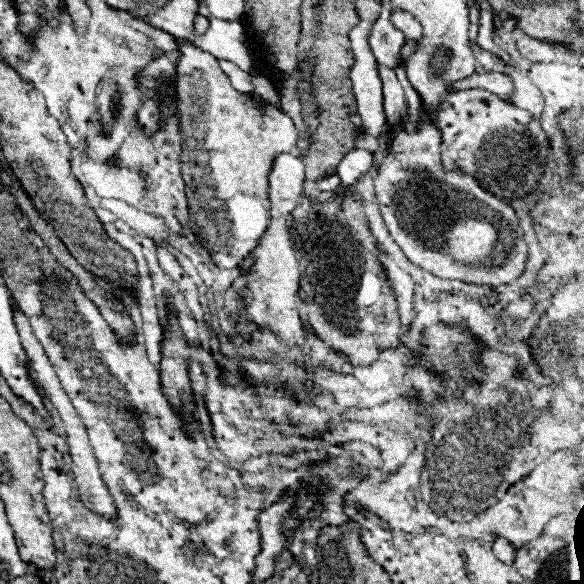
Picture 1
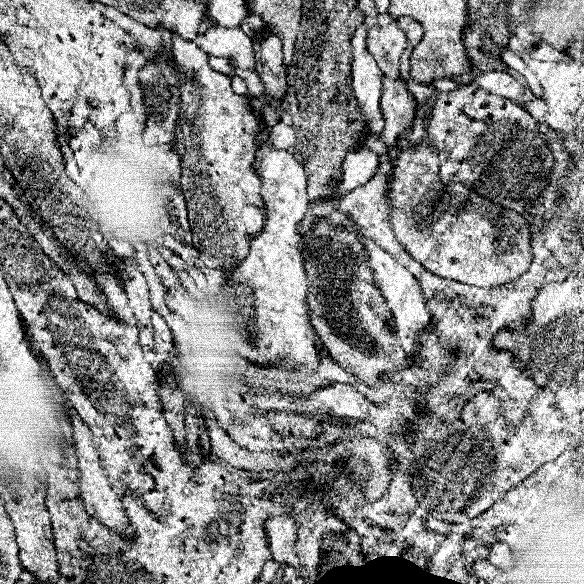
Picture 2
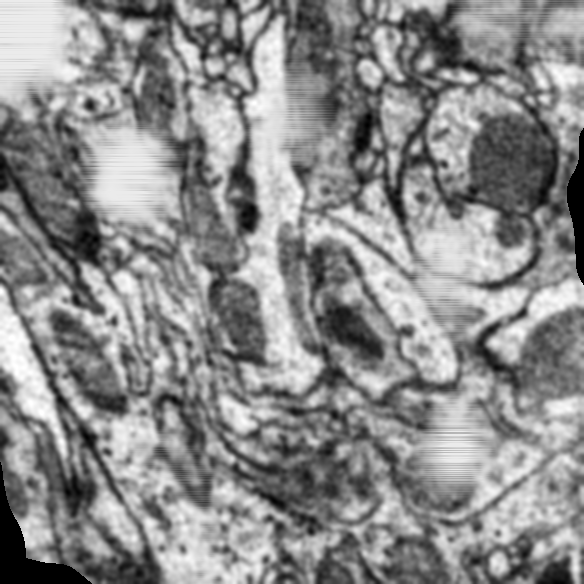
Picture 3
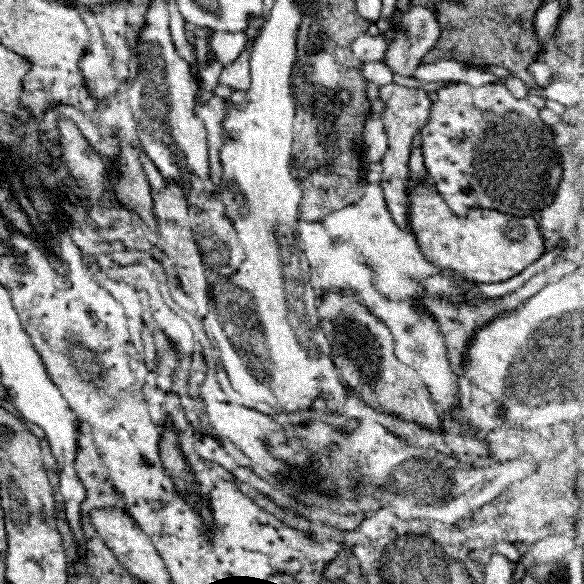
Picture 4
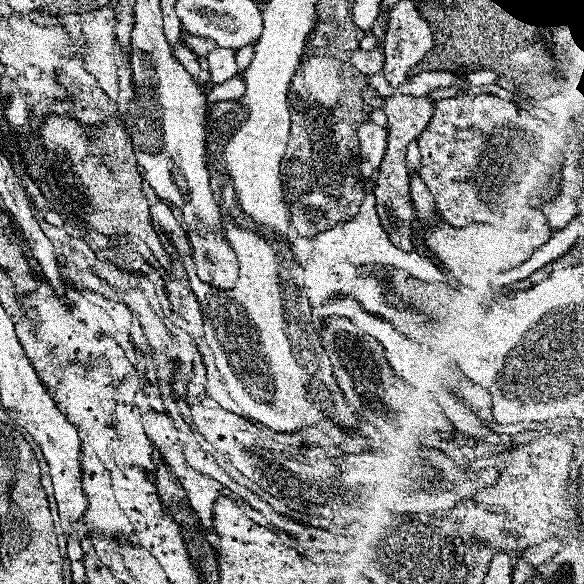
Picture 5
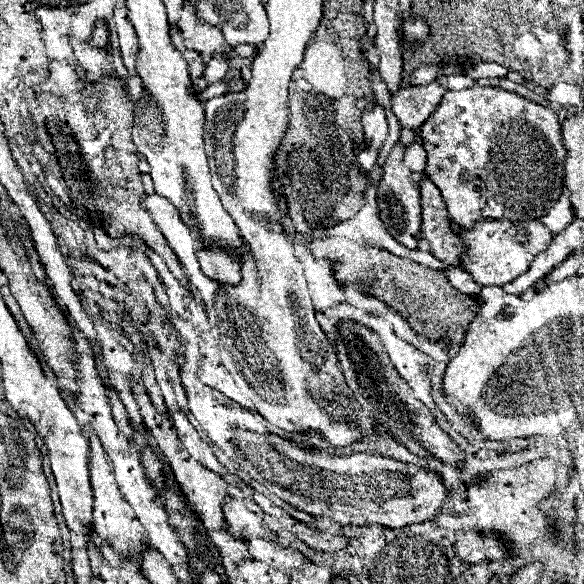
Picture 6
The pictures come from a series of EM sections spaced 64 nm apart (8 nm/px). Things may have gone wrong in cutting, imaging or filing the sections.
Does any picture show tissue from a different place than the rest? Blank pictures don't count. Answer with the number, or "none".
none

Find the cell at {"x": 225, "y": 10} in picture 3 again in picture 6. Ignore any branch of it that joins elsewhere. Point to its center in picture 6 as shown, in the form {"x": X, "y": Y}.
{"x": 216, "y": 71}

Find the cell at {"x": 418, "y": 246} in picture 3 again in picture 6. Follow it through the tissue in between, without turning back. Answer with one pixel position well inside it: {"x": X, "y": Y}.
{"x": 497, "y": 252}

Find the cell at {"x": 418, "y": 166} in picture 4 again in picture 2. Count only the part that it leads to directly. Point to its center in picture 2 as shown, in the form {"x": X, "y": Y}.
{"x": 418, "y": 131}

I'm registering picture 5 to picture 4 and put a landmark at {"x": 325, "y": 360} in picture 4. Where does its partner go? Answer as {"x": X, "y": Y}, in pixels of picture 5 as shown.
{"x": 321, "y": 370}

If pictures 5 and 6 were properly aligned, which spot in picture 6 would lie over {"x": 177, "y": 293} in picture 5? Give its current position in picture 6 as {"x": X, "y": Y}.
{"x": 181, "y": 283}

